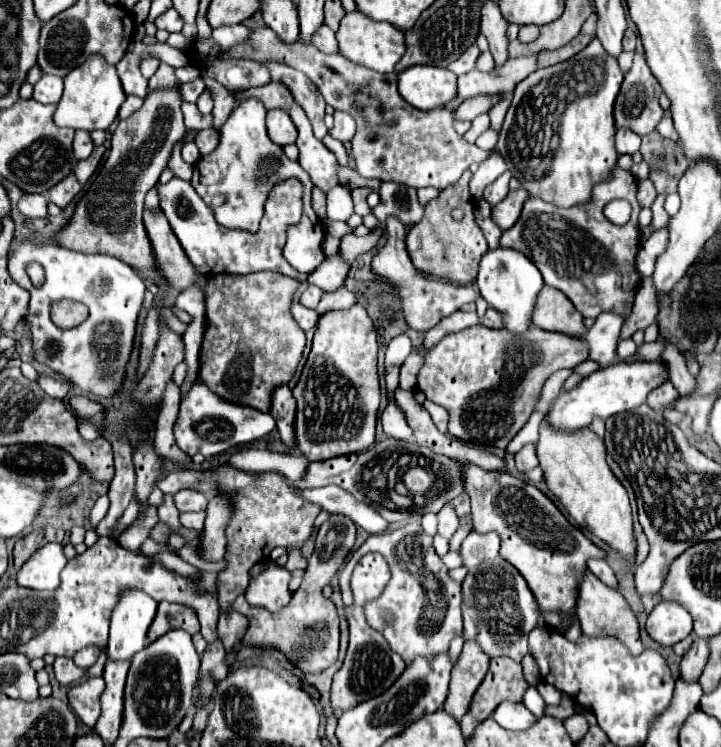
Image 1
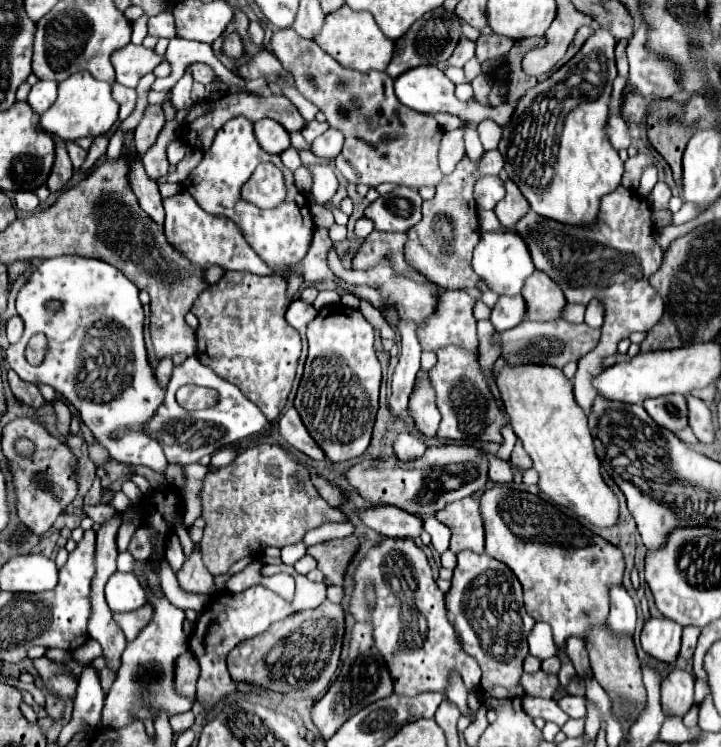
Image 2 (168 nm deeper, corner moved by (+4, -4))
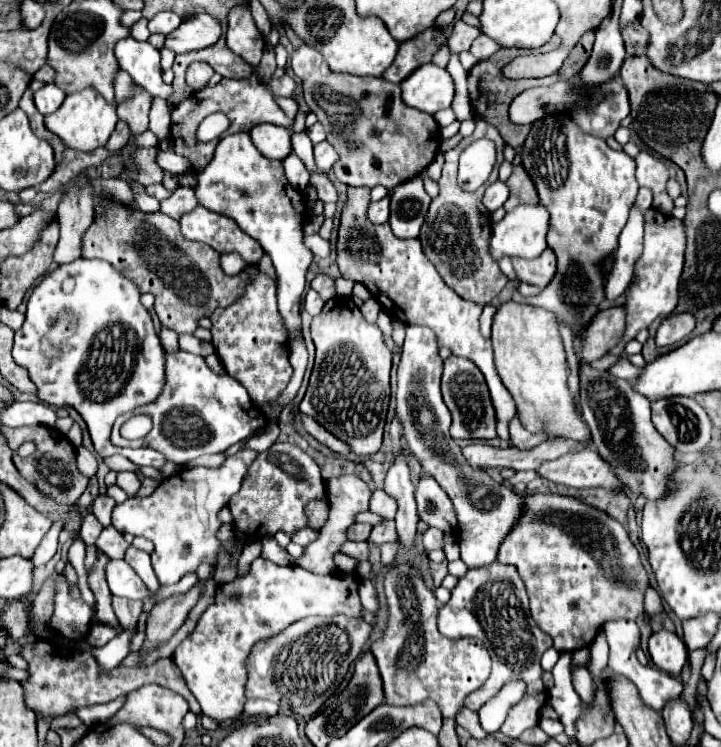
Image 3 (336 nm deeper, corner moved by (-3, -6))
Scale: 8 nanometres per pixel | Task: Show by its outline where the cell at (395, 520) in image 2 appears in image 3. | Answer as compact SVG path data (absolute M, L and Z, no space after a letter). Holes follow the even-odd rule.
M429 527L423 531L423 541L425 541L425 549L431 551L431 549L441 549L441 543L443 543L443 533L435 527Z

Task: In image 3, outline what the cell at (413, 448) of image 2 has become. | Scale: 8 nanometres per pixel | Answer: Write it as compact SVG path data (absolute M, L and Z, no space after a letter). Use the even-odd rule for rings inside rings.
M421 475L419 485L415 489L415 501L419 519L423 519L429 527L441 529L443 533L455 533L453 503L431 475Z

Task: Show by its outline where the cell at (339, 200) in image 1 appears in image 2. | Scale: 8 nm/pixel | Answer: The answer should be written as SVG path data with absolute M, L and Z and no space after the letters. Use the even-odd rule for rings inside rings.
M306 165L312 175L310 195L316 203L324 205L338 189L338 177L330 165Z

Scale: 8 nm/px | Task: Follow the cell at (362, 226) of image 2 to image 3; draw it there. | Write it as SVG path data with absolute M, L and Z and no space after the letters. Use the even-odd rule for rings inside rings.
M385 197L377 203L371 203L367 209L367 219L371 225L387 223L387 219L389 219L389 197Z

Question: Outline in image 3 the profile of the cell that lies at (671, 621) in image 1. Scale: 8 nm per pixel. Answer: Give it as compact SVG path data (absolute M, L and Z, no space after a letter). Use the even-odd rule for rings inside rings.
M661 629L651 635L649 639L649 653L651 661L669 675L681 675L685 663L687 663L687 647L677 637L677 633Z

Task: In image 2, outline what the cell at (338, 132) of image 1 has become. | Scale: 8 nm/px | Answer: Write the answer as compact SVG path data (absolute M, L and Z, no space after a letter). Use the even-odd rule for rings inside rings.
M328 129L312 143L312 153L320 159L334 159L340 153L342 143L344 143L342 133L336 129Z

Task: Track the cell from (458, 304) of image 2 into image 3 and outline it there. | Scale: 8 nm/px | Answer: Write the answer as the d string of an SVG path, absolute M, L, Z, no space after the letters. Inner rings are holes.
M349 187L349 199L341 213L337 241L337 263L341 275L345 279L363 283L371 291L371 295L381 303L383 311L389 317L401 319L407 325L429 327L437 335L439 347L447 347L453 355L465 357L477 365L485 375L485 381L491 391L493 407L497 413L499 439L507 441L509 447L513 447L507 427L509 421L515 417L515 403L495 371L491 341L485 339L479 331L479 315L483 311L483 305L477 305L475 301L465 301L443 283L433 263L425 257L419 239L399 239L393 235L387 223L371 227L371 223L367 223L365 217L367 207L369 187Z

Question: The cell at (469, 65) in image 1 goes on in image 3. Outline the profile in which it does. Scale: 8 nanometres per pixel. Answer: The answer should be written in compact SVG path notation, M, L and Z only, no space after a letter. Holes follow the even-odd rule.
M455 21L453 25L453 31L451 31L451 37L447 41L451 53L463 53L463 51L469 51L471 49L471 43L475 41L475 37L479 37L481 31L477 27L471 27L467 25L465 21Z

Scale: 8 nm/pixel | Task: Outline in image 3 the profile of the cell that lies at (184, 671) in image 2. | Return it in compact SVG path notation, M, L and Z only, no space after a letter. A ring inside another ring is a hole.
M45 639L23 645L21 655L29 663L29 673L31 673L31 679L27 683L23 683L25 703L29 707L33 707L33 711L37 715L41 715L43 719L53 719L53 717L59 717L59 715L67 715L77 707L109 703L109 701L117 699L117 697L123 697L123 695L127 695L127 693L131 693L131 691L135 691L143 685L155 683L155 685L173 689L175 693L183 695L187 699L191 711L201 717L201 725L207 731L215 731L219 727L213 719L207 719L205 715L201 715L201 707L199 707L197 699L193 697L193 693L187 689L187 683L185 683L179 667L173 663L173 659L159 659L151 667L133 667L133 669L117 667L115 671L109 671L107 675L103 675L99 671L99 665L95 663L95 659L91 659L91 653L87 653L87 651L61 653L61 645L57 645L53 641L45 641Z

